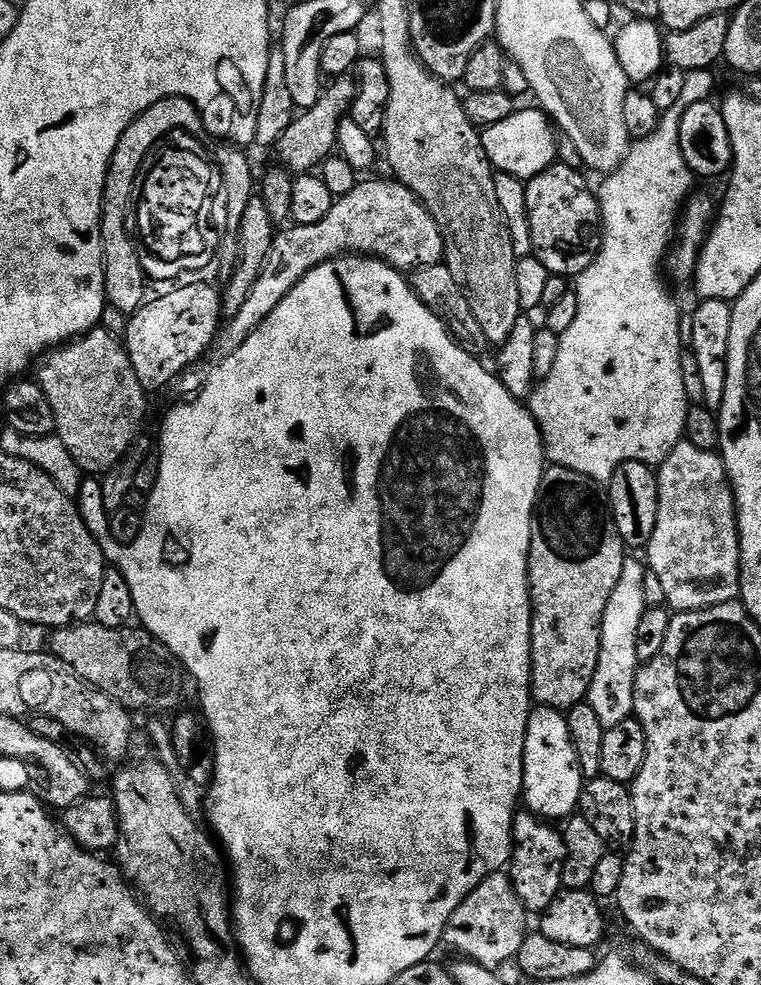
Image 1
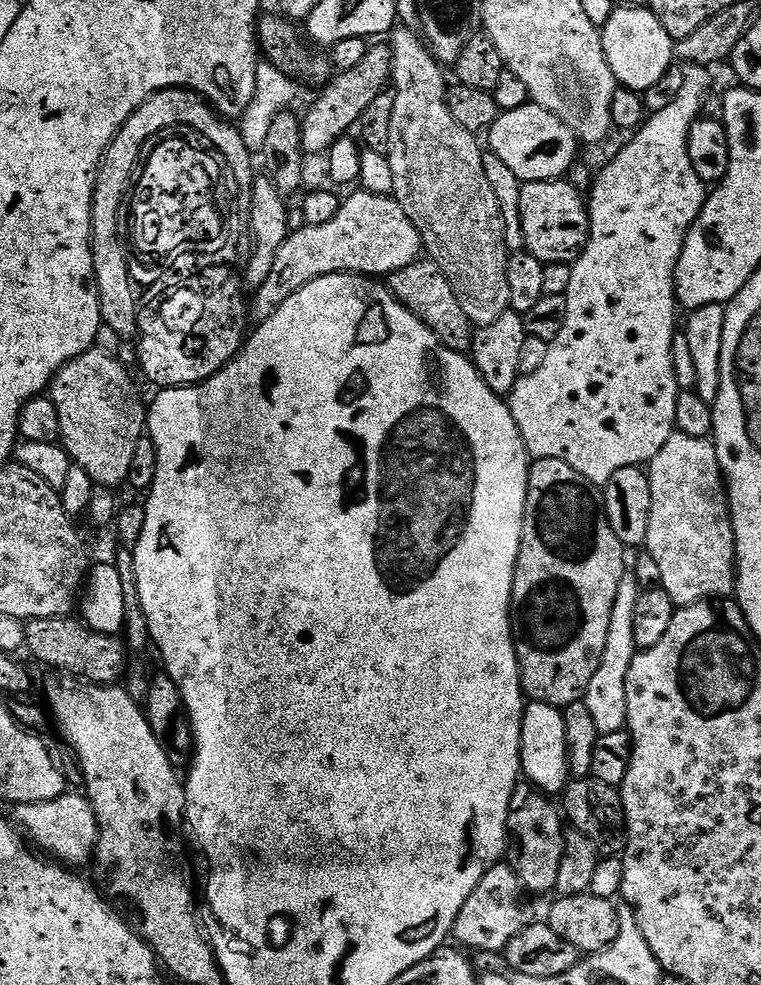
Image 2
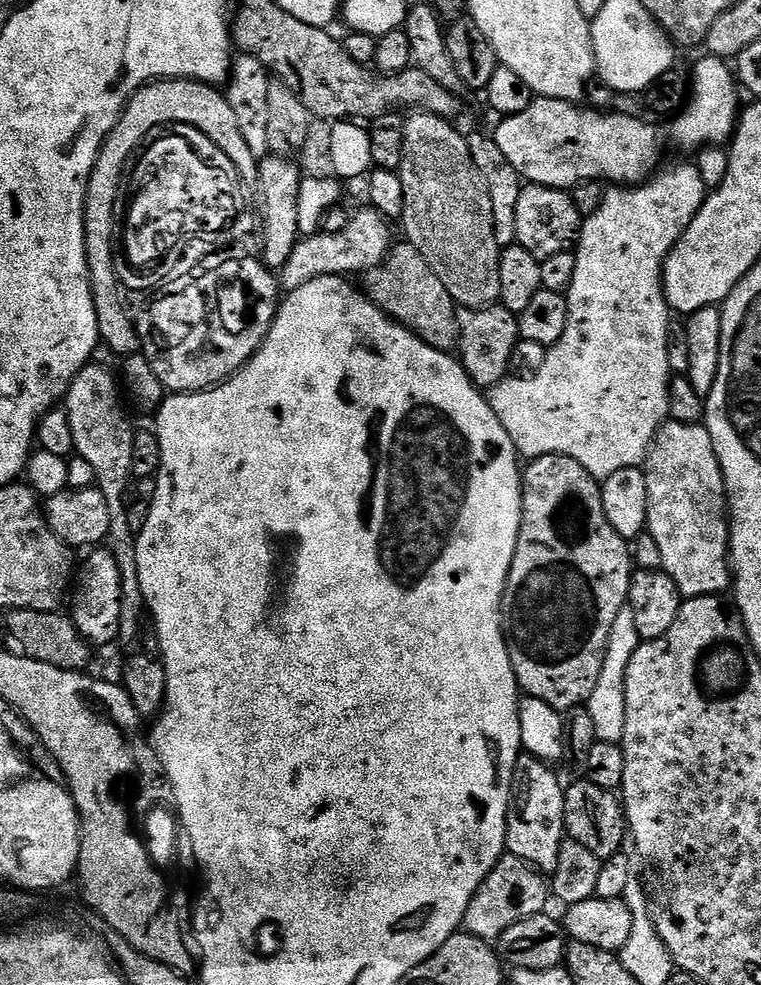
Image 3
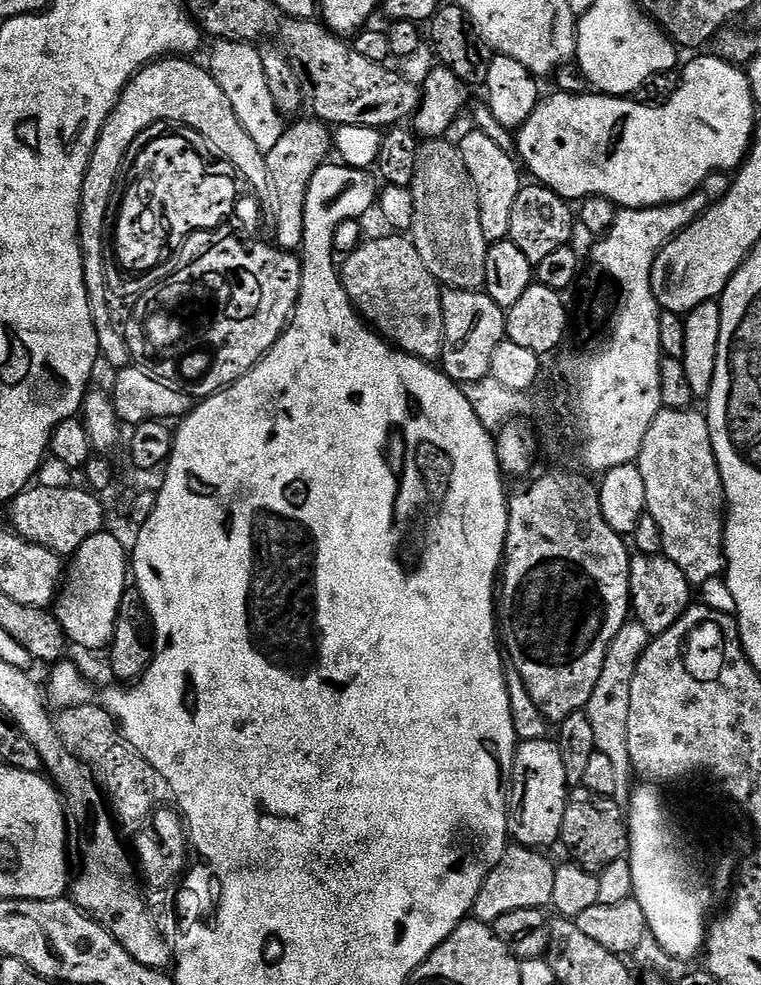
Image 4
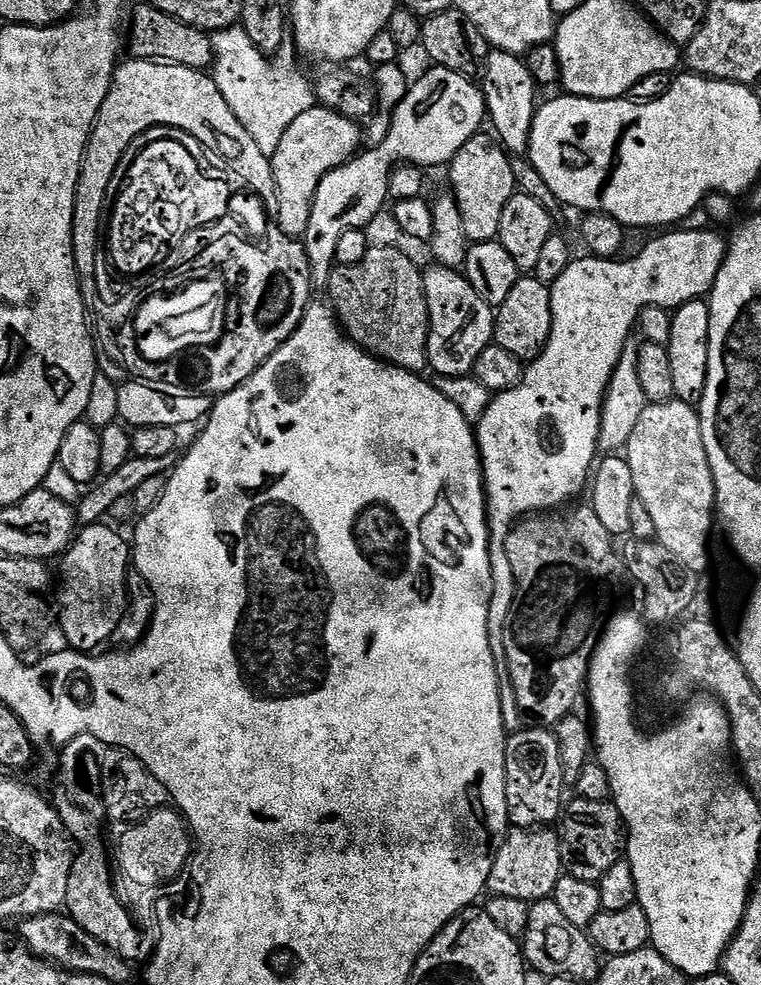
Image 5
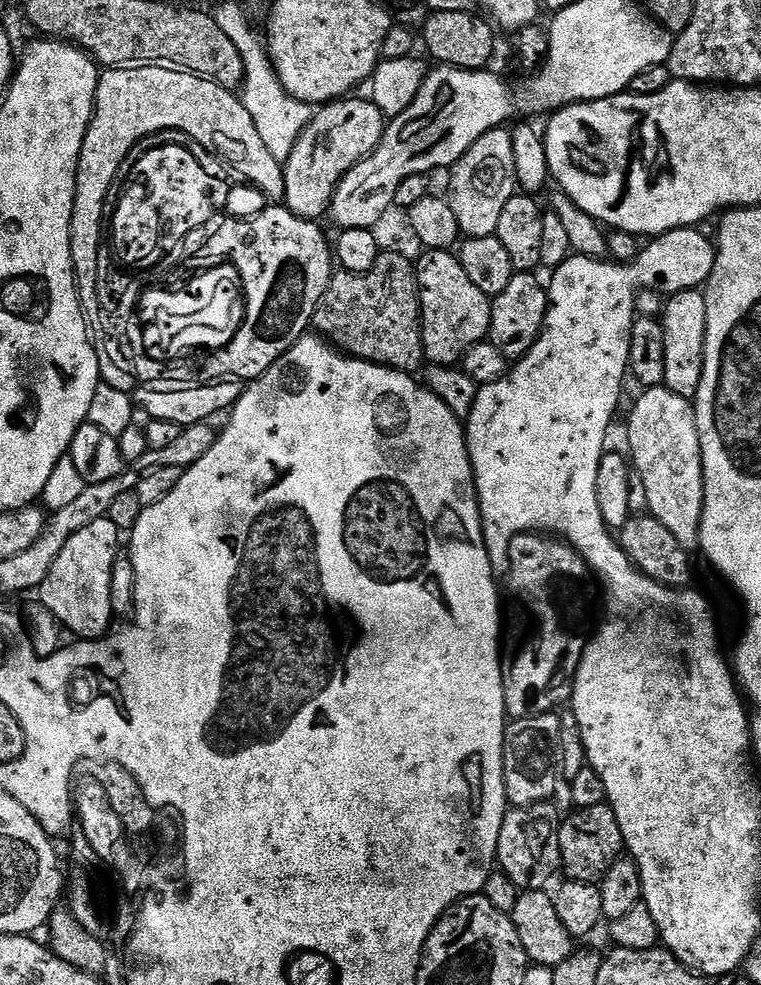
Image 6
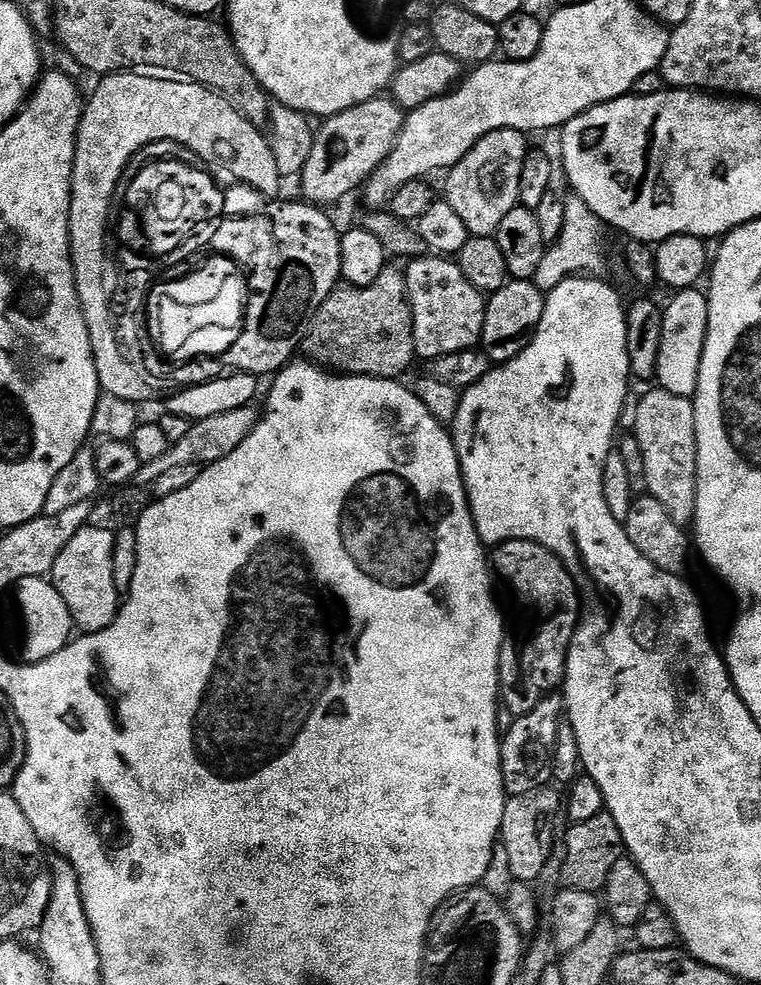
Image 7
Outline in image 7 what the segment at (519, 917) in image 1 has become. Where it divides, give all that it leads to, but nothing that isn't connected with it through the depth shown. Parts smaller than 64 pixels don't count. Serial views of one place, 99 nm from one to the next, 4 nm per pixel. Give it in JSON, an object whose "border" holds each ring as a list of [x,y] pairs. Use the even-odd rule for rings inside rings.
{"border":[[[555,787],[539,788],[530,794],[508,796],[504,802],[500,840],[510,858],[512,879],[516,882],[535,882],[544,872],[548,859],[552,856],[552,843],[558,836],[552,833],[552,823],[556,815],[562,812],[562,796]]]}

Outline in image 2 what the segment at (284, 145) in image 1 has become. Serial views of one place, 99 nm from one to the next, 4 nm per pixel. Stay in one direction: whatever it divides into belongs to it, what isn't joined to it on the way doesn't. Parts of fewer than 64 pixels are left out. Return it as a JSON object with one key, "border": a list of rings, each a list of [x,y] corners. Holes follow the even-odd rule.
{"border":[[[380,40],[369,45],[361,64],[331,77],[319,91],[321,93],[307,114],[304,114],[301,119],[302,142],[305,153],[327,153],[334,142],[345,137],[349,133],[347,131],[359,123],[362,114],[365,113],[371,102],[378,98],[378,94],[387,91],[392,79],[392,70],[393,50],[389,43]]]}

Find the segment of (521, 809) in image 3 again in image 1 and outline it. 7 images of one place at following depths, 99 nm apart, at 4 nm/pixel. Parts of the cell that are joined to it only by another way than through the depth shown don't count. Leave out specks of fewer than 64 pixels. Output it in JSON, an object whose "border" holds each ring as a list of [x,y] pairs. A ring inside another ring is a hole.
{"border":[[[529,810],[517,811],[512,820],[512,859],[510,875],[518,898],[530,914],[539,914],[554,902],[564,888],[562,866],[566,862],[564,833],[546,819],[541,819]]]}

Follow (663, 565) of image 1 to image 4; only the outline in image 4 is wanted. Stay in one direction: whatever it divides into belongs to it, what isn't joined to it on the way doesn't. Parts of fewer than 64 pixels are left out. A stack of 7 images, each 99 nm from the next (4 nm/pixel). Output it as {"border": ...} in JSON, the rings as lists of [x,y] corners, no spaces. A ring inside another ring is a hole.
{"border":[[[664,408],[650,422],[642,442],[638,467],[644,483],[647,515],[658,522],[664,543],[663,555],[669,556],[694,586],[725,571],[724,487],[710,438],[710,426],[703,411]]]}

